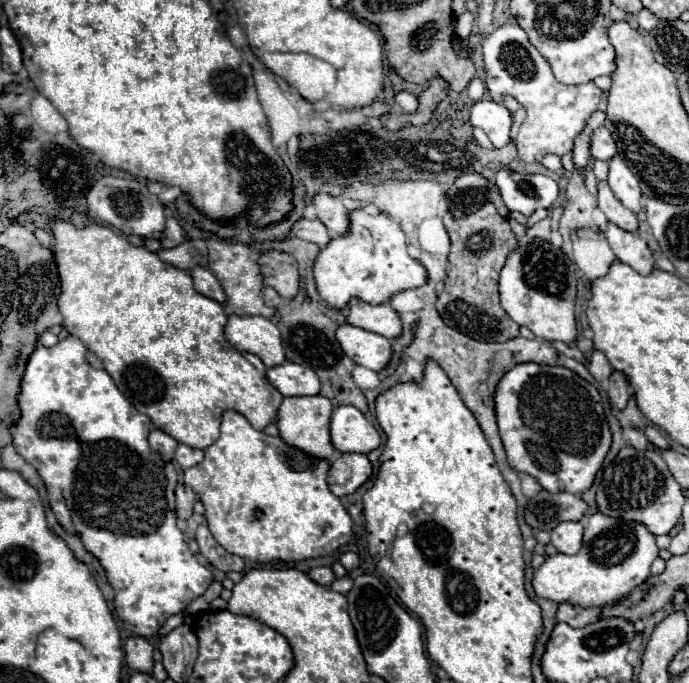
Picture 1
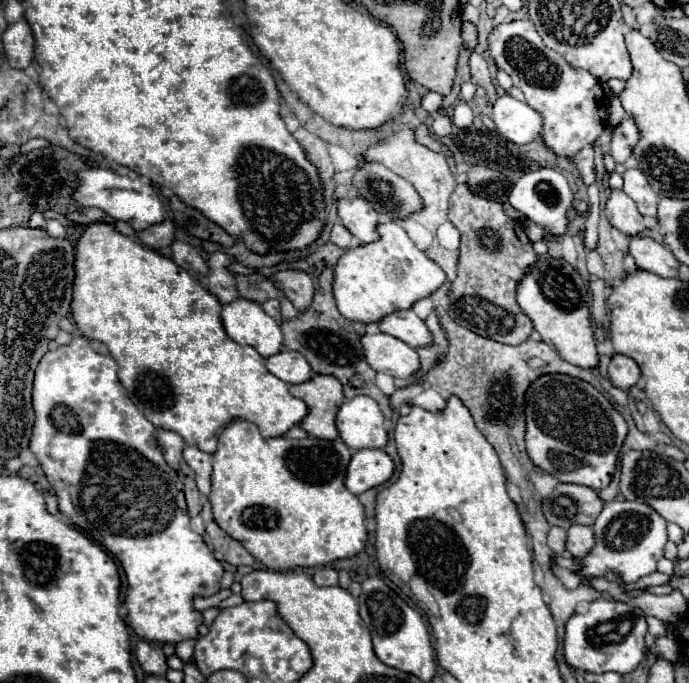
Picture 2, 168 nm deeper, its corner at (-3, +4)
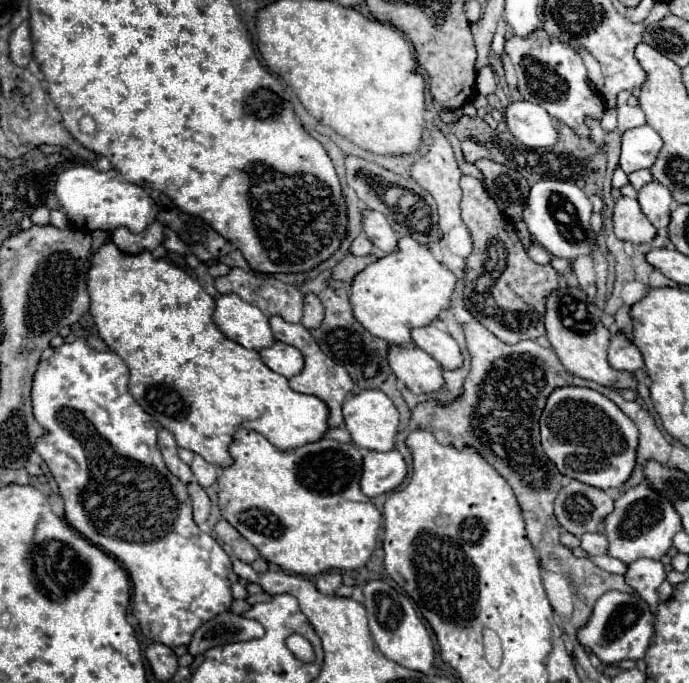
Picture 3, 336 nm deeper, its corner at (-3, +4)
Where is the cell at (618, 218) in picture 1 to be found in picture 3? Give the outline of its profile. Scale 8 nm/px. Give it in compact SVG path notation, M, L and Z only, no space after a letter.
M622 196L614 208L614 232L620 240L632 244L650 242L656 236L656 228L640 210L638 200Z

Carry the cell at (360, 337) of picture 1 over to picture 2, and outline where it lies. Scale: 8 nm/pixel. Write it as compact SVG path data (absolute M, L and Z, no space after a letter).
M376 332L376 334L364 334L360 338L366 362L376 370L376 372L386 372L390 376L398 378L408 378L414 374L420 366L418 354L414 348L404 344L402 340Z

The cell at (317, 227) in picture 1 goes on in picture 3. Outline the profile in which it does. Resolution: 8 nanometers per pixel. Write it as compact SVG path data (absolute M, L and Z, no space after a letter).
M358 236L354 242L352 242L352 248L350 248L350 252L354 254L354 256L372 256L374 254L374 246L372 246L372 242L368 240L368 236Z

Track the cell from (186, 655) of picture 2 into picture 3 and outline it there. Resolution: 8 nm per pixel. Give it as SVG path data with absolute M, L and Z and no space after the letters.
M222 612L214 616L212 620L204 622L194 632L188 652L192 656L200 656L200 654L206 654L210 648L216 648L222 644L246 642L246 640L254 640L262 636L264 636L264 628L258 620L238 616L234 612Z

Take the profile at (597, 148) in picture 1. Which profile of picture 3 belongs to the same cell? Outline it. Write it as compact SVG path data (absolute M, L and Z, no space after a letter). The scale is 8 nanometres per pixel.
M638 126L622 134L620 168L630 174L642 168L652 168L658 152L662 150L662 138L650 126Z

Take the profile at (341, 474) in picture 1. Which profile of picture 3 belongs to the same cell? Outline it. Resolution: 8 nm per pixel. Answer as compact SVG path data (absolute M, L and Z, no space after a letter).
M370 450L364 456L362 468L364 472L362 472L360 486L362 492L370 498L396 490L408 474L406 462L398 450L390 450L390 452Z

